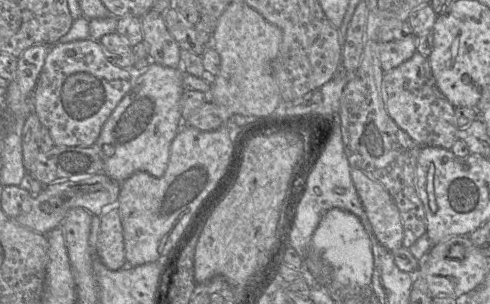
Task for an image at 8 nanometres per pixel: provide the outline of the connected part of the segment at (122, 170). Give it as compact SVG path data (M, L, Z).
M152 62L145 70L132 73L132 89L114 109L95 144L104 161L104 172L119 183L136 172L162 177L168 166L172 141L185 125L181 114L184 73L180 68Z

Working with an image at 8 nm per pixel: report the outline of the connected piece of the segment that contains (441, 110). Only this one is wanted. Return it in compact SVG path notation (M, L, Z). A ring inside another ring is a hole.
M418 51L401 65L385 72L383 99L388 114L399 128L420 146L451 149L457 139L455 107L438 89L428 58Z

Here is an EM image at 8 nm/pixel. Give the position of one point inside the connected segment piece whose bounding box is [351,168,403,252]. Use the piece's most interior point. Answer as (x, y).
(382, 212)

